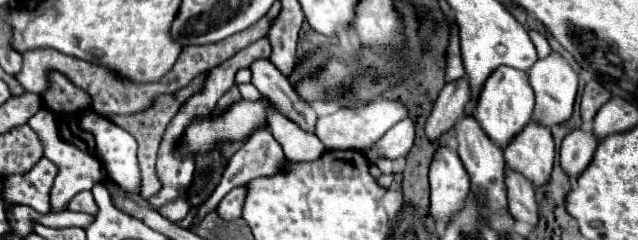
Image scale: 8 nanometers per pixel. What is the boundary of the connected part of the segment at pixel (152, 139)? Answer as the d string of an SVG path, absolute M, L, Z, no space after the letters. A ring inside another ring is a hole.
M198 75L186 89L180 89L178 93L172 93L172 95L158 95L146 111L140 111L140 113L134 113L134 115L106 115L106 119L112 119L114 125L126 129L126 131L138 141L140 195L142 195L142 199L150 199L152 195L156 195L156 193L162 189L162 183L160 183L160 179L158 179L158 175L156 175L156 151L158 151L158 145L160 145L162 135L164 135L164 131L166 131L166 125L168 125L170 119L178 113L178 109L180 109L182 103L186 103L192 95L196 95L198 91L202 91L204 81L206 81L206 75Z

